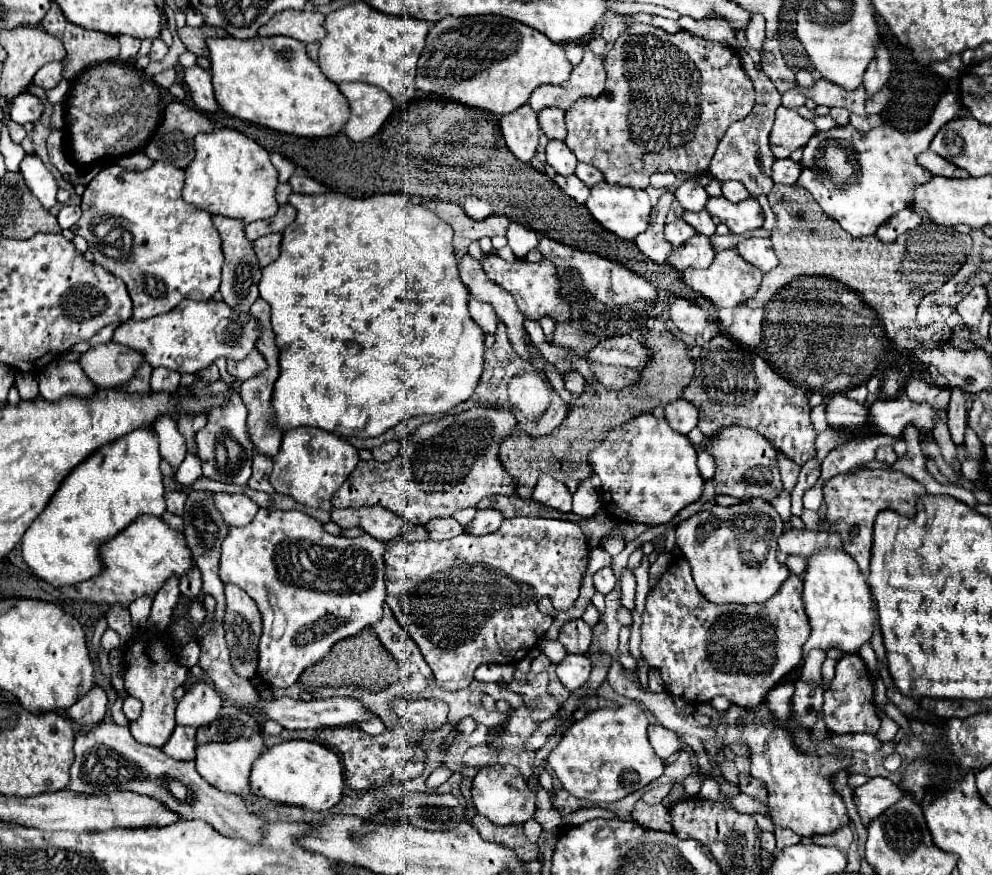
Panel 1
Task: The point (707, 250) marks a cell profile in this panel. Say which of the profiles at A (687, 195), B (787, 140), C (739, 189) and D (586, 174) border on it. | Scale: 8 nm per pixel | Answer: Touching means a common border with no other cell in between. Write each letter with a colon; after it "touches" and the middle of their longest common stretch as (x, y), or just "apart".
A: apart
B: apart
C: apart
D: apart

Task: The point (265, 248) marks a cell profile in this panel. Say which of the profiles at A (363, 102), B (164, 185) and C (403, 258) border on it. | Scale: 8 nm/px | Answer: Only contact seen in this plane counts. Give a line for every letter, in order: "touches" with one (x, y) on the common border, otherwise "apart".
A: apart
B: apart
C: touches (278, 255)

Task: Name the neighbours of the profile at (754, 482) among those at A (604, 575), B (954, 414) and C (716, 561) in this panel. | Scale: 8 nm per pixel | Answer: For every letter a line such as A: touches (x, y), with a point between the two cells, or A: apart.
A: apart
B: apart
C: touches (758, 497)

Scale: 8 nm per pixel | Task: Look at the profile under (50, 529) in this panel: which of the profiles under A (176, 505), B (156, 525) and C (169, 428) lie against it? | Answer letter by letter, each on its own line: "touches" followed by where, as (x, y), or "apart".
A: touches (164, 501)
B: touches (107, 540)
C: touches (159, 442)

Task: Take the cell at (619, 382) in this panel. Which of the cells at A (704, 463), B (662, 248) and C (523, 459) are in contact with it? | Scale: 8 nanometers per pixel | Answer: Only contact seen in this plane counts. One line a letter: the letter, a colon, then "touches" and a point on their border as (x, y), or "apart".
A: apart
B: apart
C: touches (626, 385)

